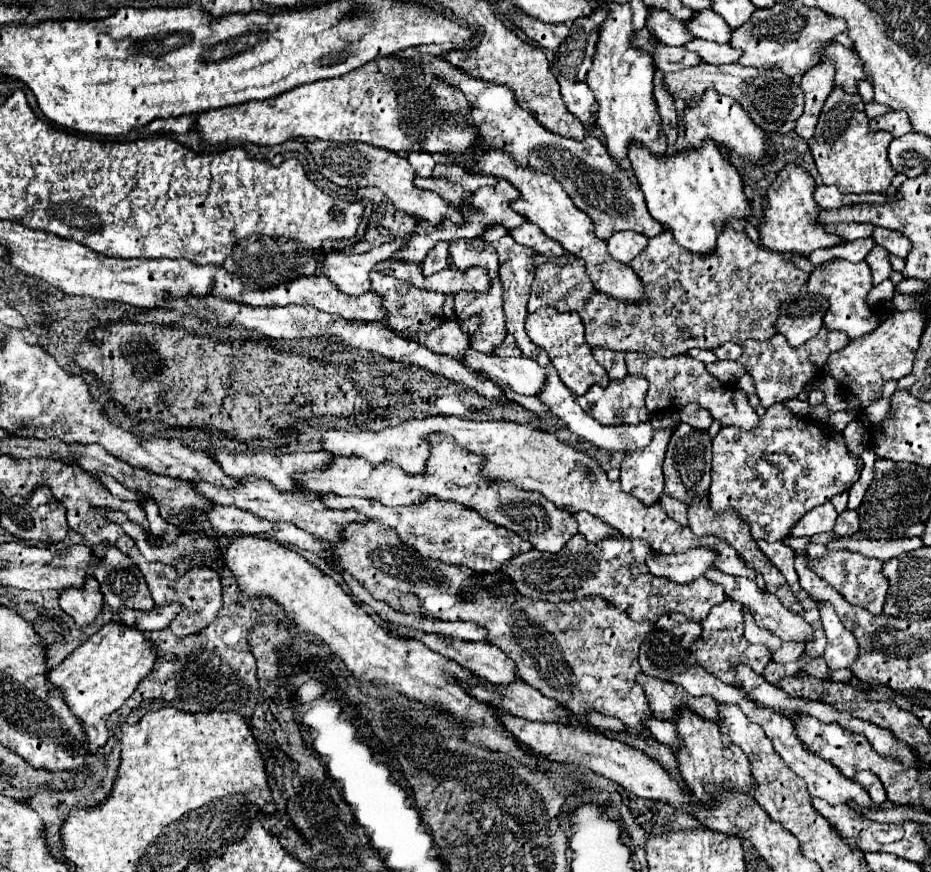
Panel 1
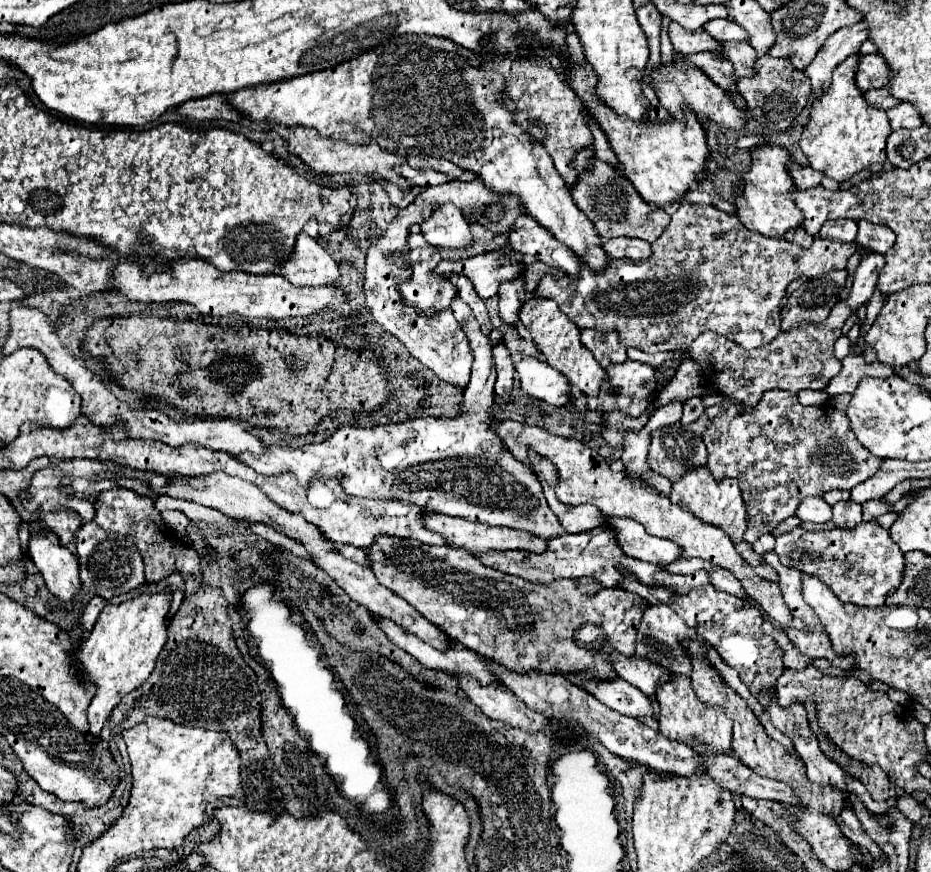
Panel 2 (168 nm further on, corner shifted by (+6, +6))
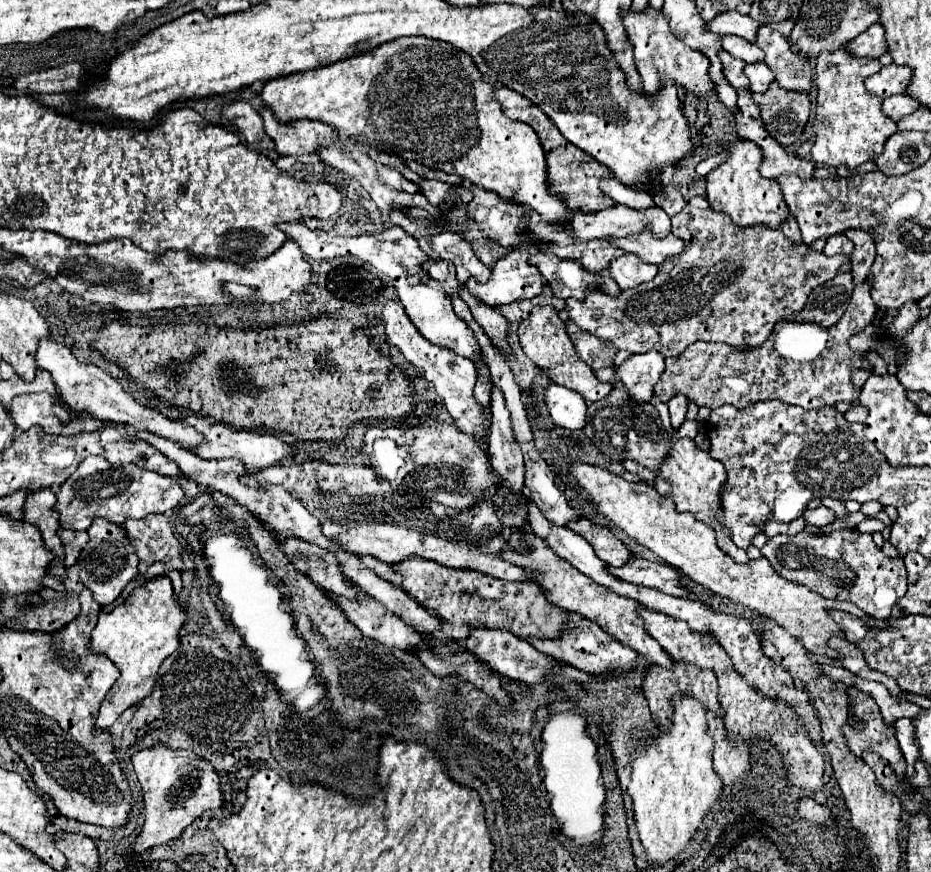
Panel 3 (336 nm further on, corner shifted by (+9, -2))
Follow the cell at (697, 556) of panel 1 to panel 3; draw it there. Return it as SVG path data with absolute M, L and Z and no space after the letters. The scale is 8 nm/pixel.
M581 517L577 521L567 523L567 527L579 535L583 535L583 539L587 539L595 553L599 555L599 559L603 559L607 565L613 567L621 567L623 563L627 563L627 559L631 557L631 551L627 545L623 545L609 529L595 525L593 521Z

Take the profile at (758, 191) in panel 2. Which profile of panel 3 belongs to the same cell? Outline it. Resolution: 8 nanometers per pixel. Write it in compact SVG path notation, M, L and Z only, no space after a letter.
M737 141L727 149L729 157L721 165L717 165L707 175L707 201L715 211L727 213L739 227L753 227L753 225L767 225L767 227L779 227L783 219L787 219L789 209L783 201L781 189L777 181L765 179L759 173L761 165L761 149L753 141Z

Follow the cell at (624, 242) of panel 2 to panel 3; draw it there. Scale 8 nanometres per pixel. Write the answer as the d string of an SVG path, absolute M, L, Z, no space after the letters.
M625 253L623 257L615 259L615 263L611 263L609 273L621 289L633 289L641 283L651 281L659 273L659 267L651 267L643 263L637 255Z

